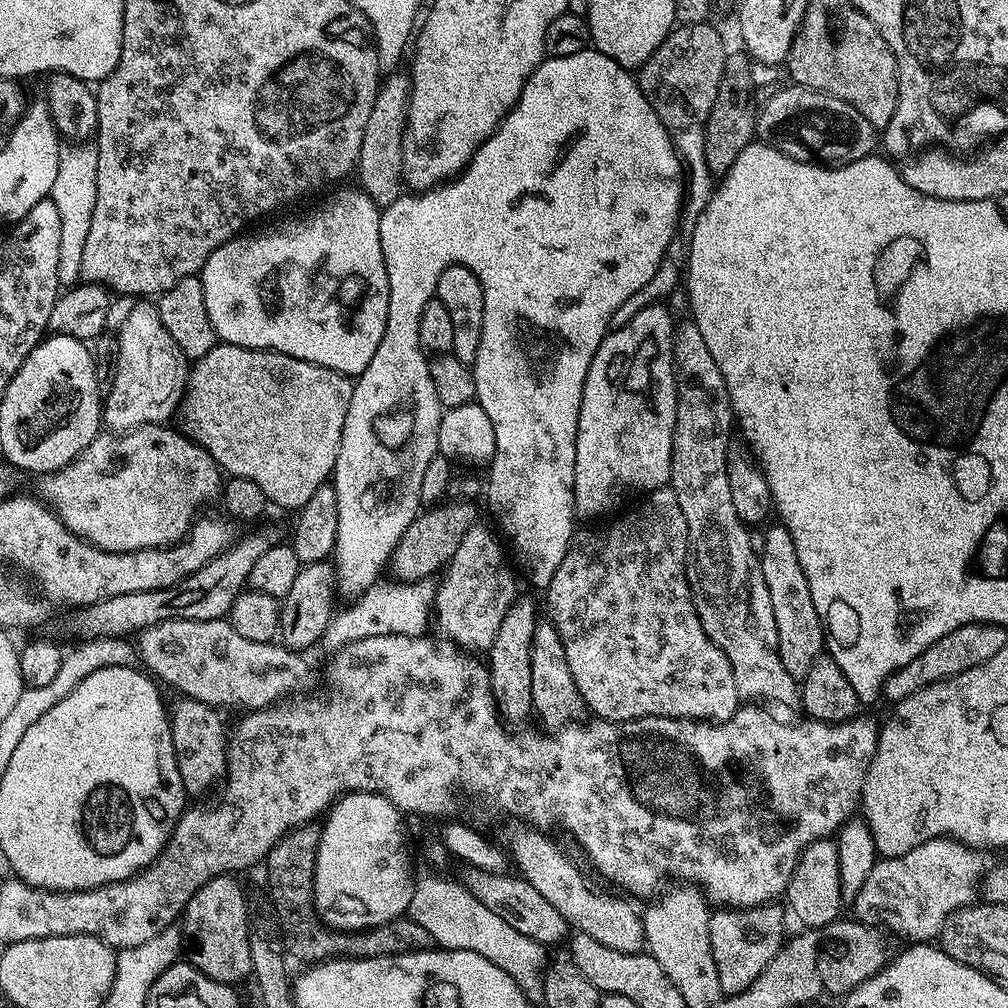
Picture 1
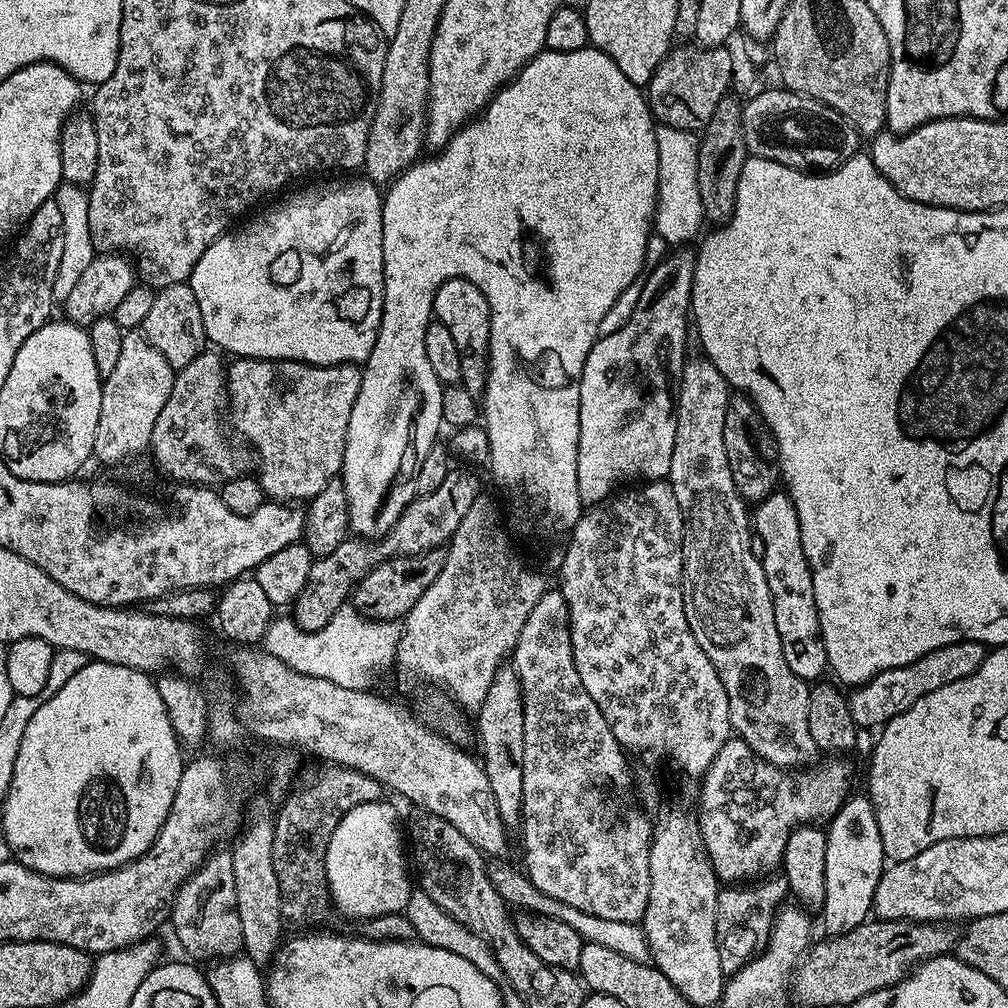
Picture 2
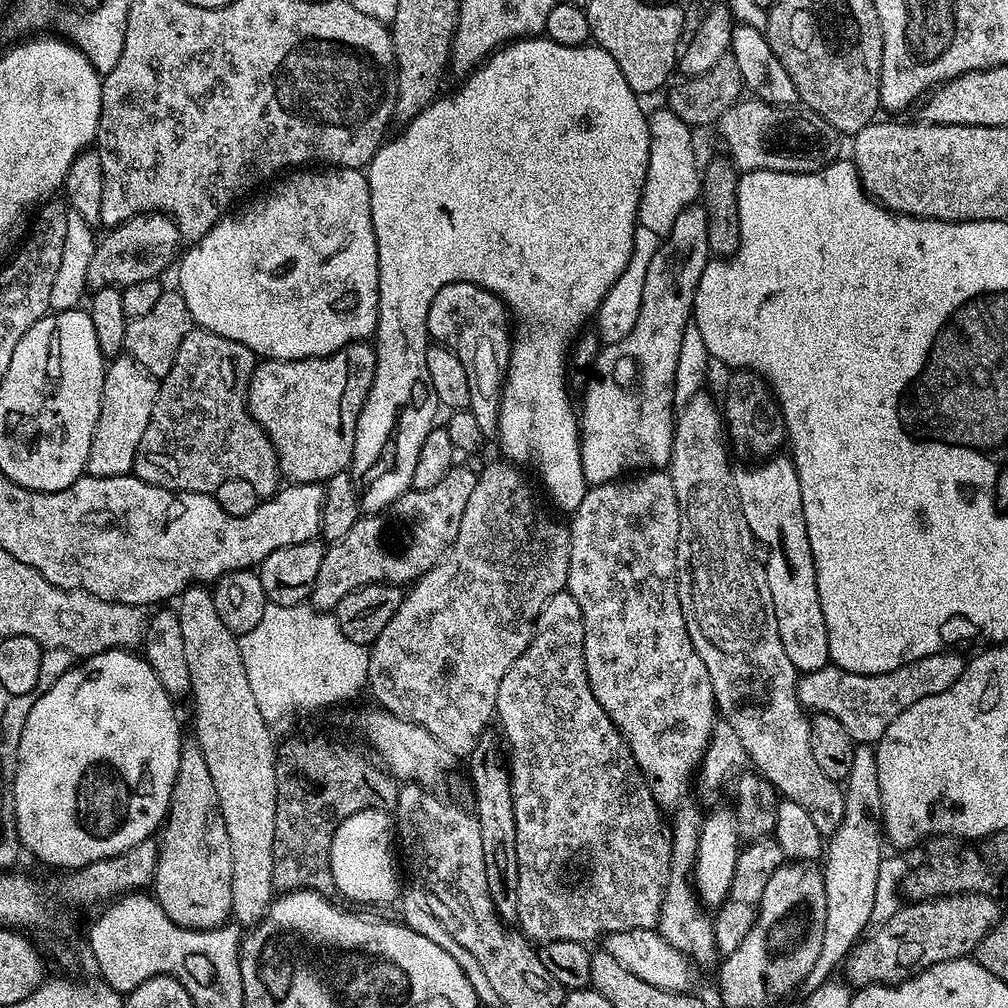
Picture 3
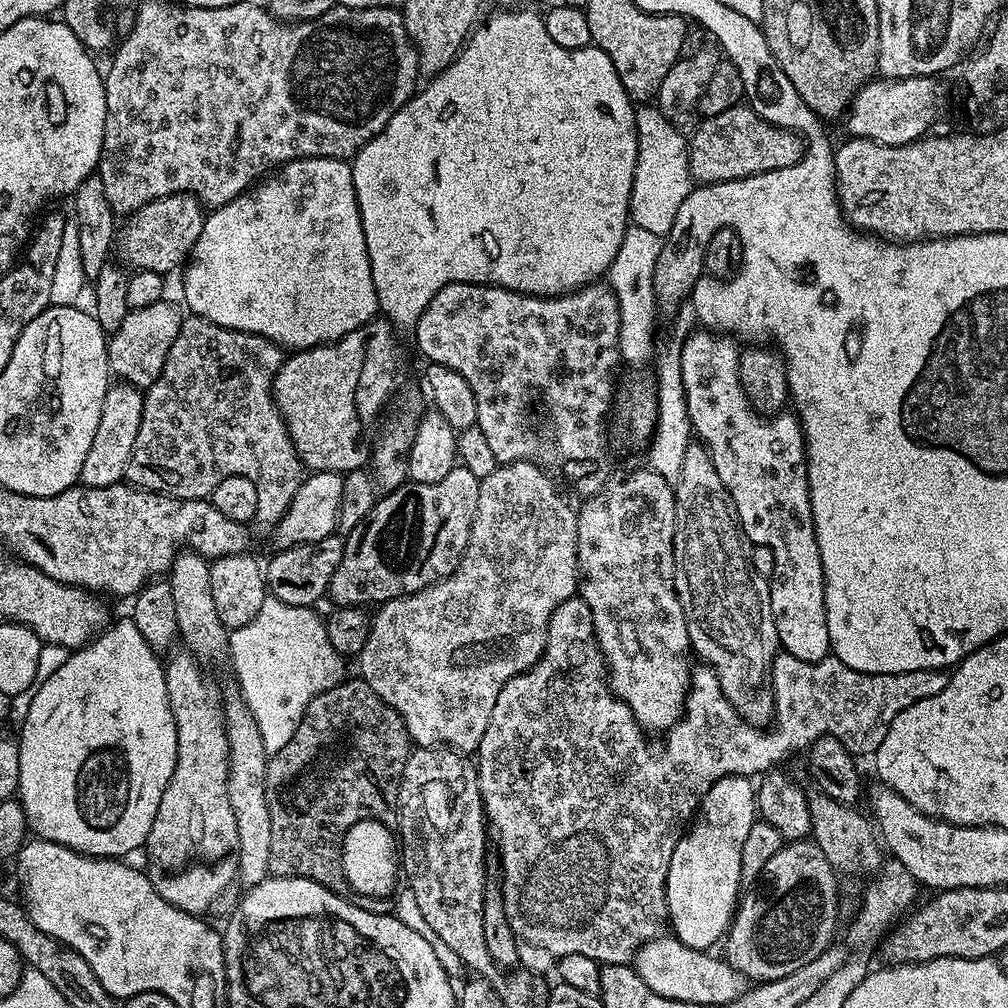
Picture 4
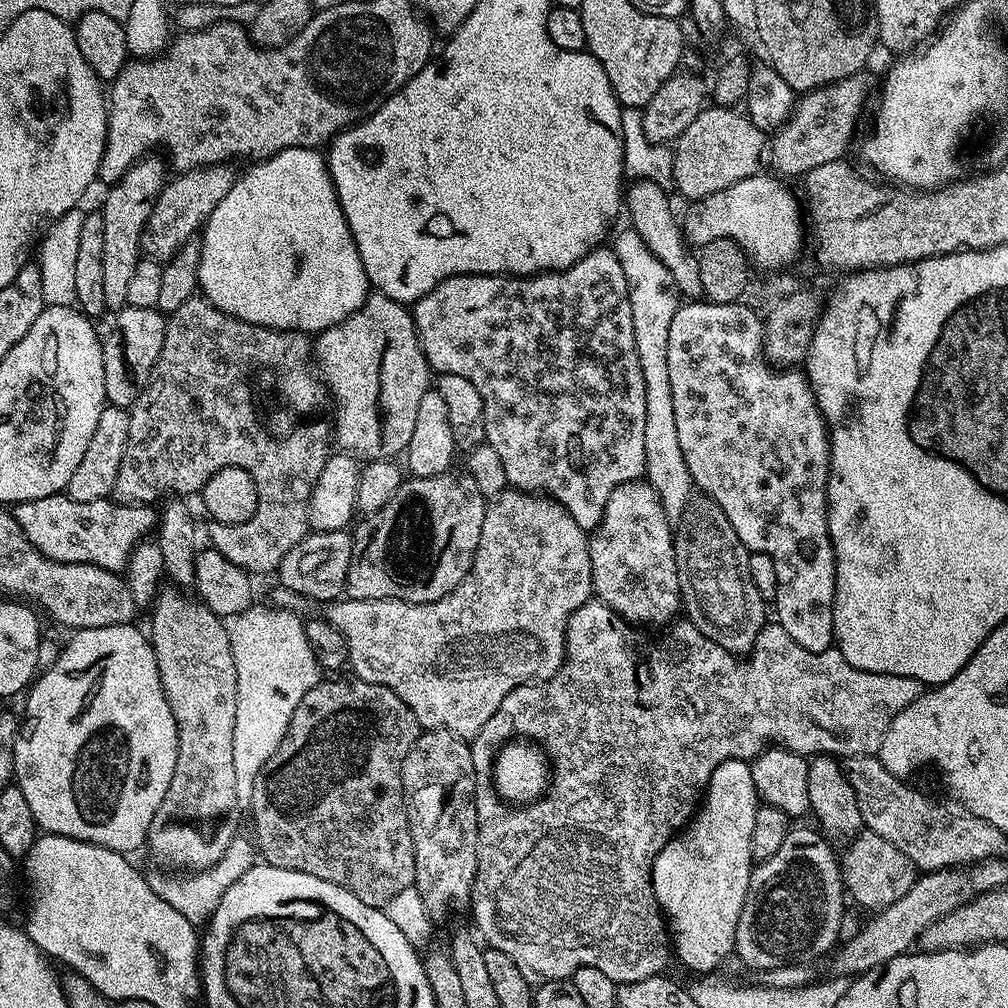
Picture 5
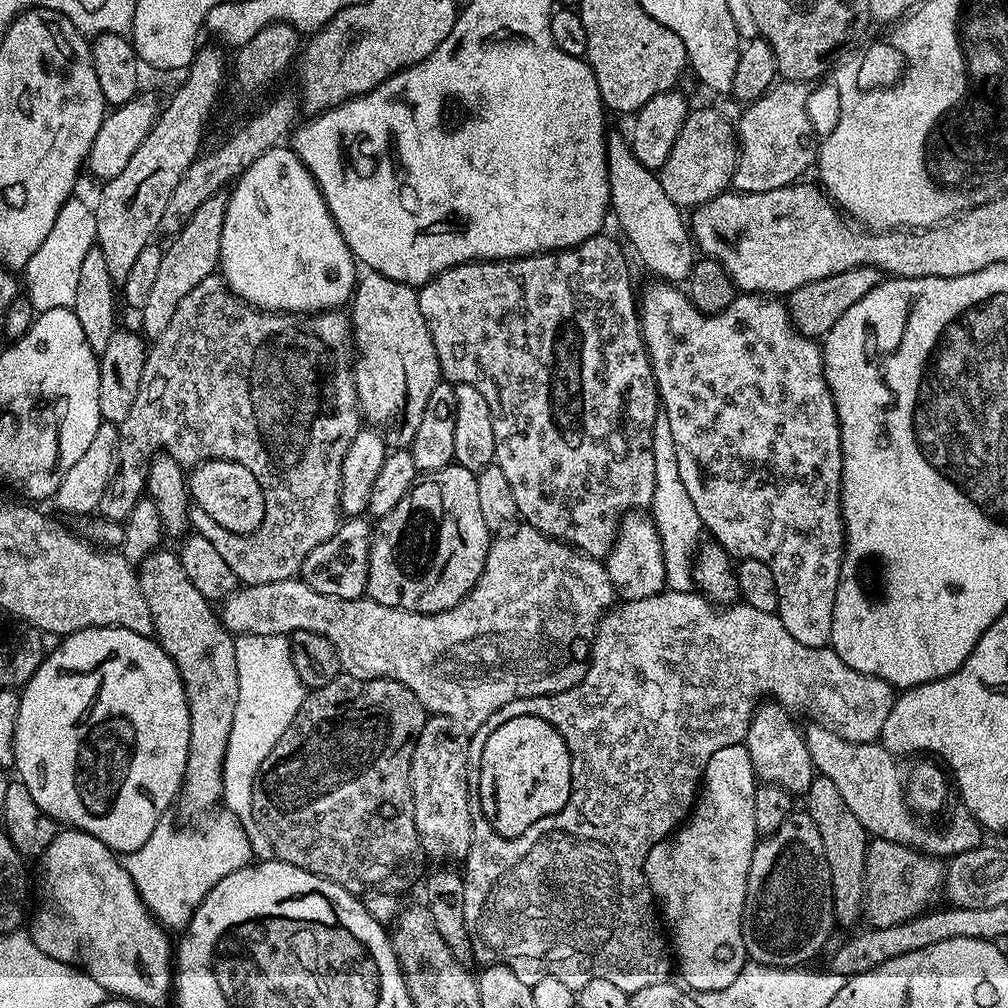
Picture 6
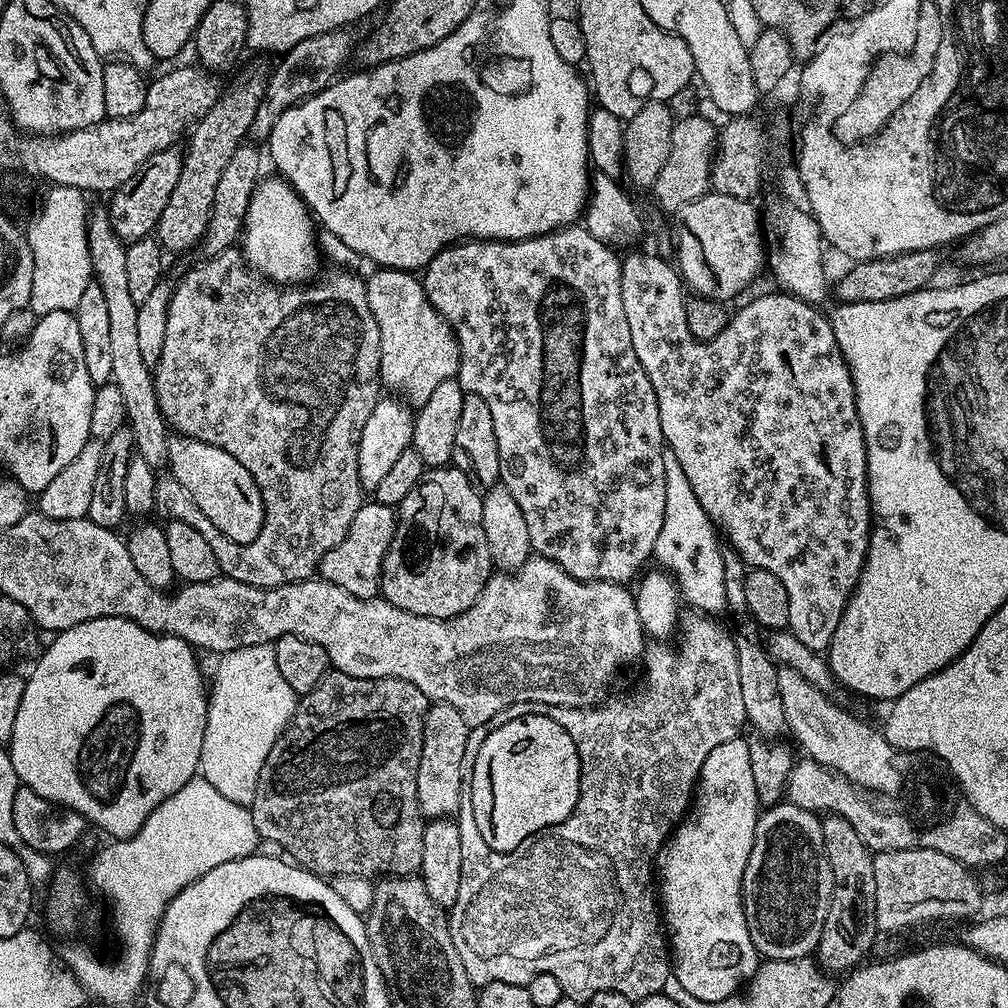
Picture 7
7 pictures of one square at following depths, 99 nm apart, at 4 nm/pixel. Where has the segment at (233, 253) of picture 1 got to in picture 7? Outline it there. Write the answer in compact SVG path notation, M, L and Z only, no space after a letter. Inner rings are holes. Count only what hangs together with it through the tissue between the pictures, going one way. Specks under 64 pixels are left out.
M279 175L261 179L252 191L244 219L242 251L252 268L277 285L307 285L322 265L314 217L302 197Z

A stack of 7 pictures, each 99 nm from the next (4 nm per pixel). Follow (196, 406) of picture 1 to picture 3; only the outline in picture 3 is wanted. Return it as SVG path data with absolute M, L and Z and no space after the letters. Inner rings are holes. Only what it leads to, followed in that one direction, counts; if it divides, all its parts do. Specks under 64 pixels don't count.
M371 343L348 344L329 356L305 360L264 360L257 363L248 383L248 409L276 447L280 474L293 484L323 485L334 474L351 469L356 423L374 382L376 350Z

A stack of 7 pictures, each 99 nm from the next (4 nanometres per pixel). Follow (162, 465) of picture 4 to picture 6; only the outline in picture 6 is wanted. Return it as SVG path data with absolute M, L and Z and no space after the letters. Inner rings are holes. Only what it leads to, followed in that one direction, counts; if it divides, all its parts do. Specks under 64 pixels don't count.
M213 274L182 298L169 325L145 355L137 397L126 420L118 426L116 467L98 512L106 520L125 520L145 491L148 463L157 454L174 458L181 466L195 466L206 460L238 462L262 486L262 522L246 535L236 535L218 522L200 524L198 534L212 543L241 585L291 580L299 573L306 554L326 542L342 523L342 458L346 458L350 442L361 430L349 317L338 310L261 312L238 299L223 279Z

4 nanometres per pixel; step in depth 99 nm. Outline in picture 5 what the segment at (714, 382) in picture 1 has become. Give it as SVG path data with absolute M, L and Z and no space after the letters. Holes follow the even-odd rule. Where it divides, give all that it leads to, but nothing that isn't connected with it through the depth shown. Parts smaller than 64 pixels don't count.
M707 498L693 499L688 509L675 521L672 545L674 558L678 566L678 586L680 598L686 618L706 638L710 638L718 646L733 654L747 654L752 650L761 628L766 623L764 607L766 601L751 581L750 570L747 568L749 551L744 543L734 534L734 528L722 514L722 510ZM862 830L850 846L845 848L848 849L844 856L842 852L839 857L840 875L847 895L851 899L853 896L864 908L879 910L898 902L898 898L902 898L902 894L906 894L906 890L910 890L910 886L914 886L918 879L918 869L912 865L910 858L906 858L898 846L886 842L886 838L878 834Z

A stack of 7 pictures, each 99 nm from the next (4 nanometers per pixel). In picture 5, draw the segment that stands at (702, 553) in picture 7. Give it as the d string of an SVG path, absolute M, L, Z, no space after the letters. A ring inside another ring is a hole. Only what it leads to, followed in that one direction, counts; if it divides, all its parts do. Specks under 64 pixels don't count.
M631 228L620 231L612 249L626 277L630 295L630 310L634 325L638 363L642 366L642 378L646 382L646 483L658 494L662 510L669 521L675 522L688 509L694 490L690 470L682 458L682 446L678 446L678 429L674 423L674 397L670 395L670 373L666 367L667 339L671 319L680 302L671 288L669 271L662 266L642 236ZM677 299L677 300L676 300Z

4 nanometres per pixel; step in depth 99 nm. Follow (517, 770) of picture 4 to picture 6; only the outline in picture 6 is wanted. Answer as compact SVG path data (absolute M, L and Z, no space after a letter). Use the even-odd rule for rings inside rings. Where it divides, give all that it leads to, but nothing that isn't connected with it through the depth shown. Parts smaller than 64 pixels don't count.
M665 590L650 598L617 603L600 619L600 625L596 628L596 636L592 639L592 654L588 657L588 669L582 682L578 682L578 686L570 686L570 690L562 690L549 696L531 696L529 700L510 702L506 706L502 706L502 710L490 714L490 718L486 718L486 722L482 722L482 726L478 726L478 730L474 730L469 735L468 771L472 774L480 771L480 759L482 758L482 750L486 746L486 738L490 738L490 734L494 734L494 730L498 726L502 726L502 722L510 722L510 718L515 716L533 716L550 722L550 726L554 726L558 730L558 734L562 734L572 759L572 789L566 806L562 806L562 810L558 810L546 818L538 818L538 822L534 822L534 826L530 826L530 830L526 830L522 834L511 838L500 836L479 806L474 806L470 810L472 837L468 847L468 855L462 861L462 875L464 877L464 897L466 898L466 930L473 957L477 961L481 960L479 963L484 966L490 964L510 966L510 970L514 970L514 974L518 974L518 978L522 978L522 982L530 985L547 976L553 976L558 978L558 982L566 982L566 986L578 990L582 986L586 986L586 982L590 982L593 978L606 978L606 982L614 982L614 986L631 994L638 990L646 990L646 986L665 983L669 979L670 944L665 933L664 936L660 933L662 920L658 915L658 905L644 877L644 863L646 862L646 854L650 854L652 847L659 840L664 840L667 836L672 835L688 819L697 803L698 789L701 787L706 762L710 762L710 757L716 751L722 750L722 746L744 743L756 705L765 698L780 701L785 708L793 713L805 712L808 716L816 715L812 717L815 717L825 728L834 730L834 734L838 734L850 742L875 744L882 734L882 726L886 726L886 718L890 718L890 710L894 706L897 695L897 689L882 678L862 674L858 670L850 670L850 666L846 666L846 662L842 662L842 658L838 658L838 654L832 647L815 648L798 642L798 638L794 638L794 634L790 634L790 630L786 630L786 626L780 621L776 612L767 613L763 610L756 610L745 602L717 606L696 590L691 592Z

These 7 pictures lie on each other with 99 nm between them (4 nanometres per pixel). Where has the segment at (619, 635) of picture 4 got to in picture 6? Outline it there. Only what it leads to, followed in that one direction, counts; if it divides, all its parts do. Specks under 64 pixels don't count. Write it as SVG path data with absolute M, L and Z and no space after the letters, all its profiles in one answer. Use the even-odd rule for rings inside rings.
M633 510L621 518L620 527L616 529L616 541L606 557L606 567L617 597L625 601L650 598L665 591L666 566L662 558L662 542L651 515Z

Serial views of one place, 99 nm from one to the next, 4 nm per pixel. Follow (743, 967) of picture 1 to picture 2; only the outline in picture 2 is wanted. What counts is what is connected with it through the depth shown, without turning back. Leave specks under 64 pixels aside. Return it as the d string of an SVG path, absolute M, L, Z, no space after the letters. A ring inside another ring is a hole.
M776 874L759 882L721 887L716 907L716 941L718 958L722 958L722 970L726 974L737 972L742 966L749 964L768 945L776 914L785 903L784 896L788 895L788 883Z

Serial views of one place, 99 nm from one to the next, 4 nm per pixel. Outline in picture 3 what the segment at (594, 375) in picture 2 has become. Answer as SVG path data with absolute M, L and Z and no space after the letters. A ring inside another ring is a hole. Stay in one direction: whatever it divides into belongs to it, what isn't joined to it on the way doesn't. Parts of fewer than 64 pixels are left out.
M692 206L661 239L657 253L646 261L648 268L633 329L616 343L603 345L596 354L596 373L584 392L584 409L578 412L582 466L590 486L611 484L641 470L664 470L672 459L676 371L678 358L684 351L684 328L690 323L696 287L710 259L707 225L708 215L704 207Z

